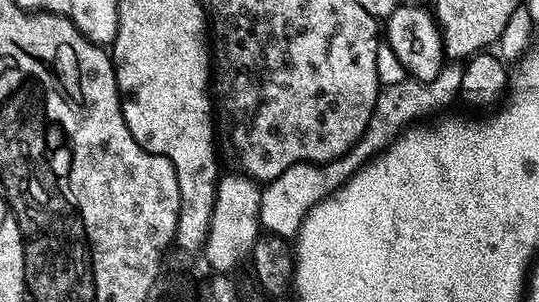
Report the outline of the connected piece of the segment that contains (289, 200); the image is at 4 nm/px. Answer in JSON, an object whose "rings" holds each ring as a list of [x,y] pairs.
{"rings":[[[450,61],[443,66],[443,69],[441,73],[439,73],[435,79],[432,80],[431,83],[419,83],[417,81],[407,81],[405,83],[401,83],[400,85],[392,85],[391,87],[382,87],[381,90],[378,92],[378,100],[376,101],[376,105],[374,106],[374,112],[372,113],[372,117],[368,121],[368,125],[366,126],[366,132],[363,133],[361,139],[359,139],[358,144],[355,145],[354,148],[350,150],[347,155],[341,155],[339,159],[333,159],[330,163],[323,163],[321,165],[316,163],[297,163],[296,165],[292,165],[288,169],[284,169],[284,173],[280,173],[280,177],[276,177],[275,179],[271,179],[269,183],[265,184],[265,186],[262,187],[262,200],[260,201],[260,224],[269,234],[281,236],[281,237],[293,237],[298,234],[298,230],[300,229],[300,225],[304,221],[304,217],[307,213],[309,213],[310,210],[313,209],[315,205],[317,205],[318,202],[321,201],[321,199],[325,199],[326,196],[332,194],[333,191],[338,190],[339,187],[342,186],[343,183],[347,183],[350,178],[354,176],[356,172],[358,172],[361,167],[369,163],[371,158],[375,155],[381,155],[383,151],[386,150],[387,147],[390,146],[391,143],[394,142],[395,139],[398,138],[399,135],[402,134],[403,131],[406,130],[407,127],[417,124],[419,121],[425,120],[427,117],[433,116],[435,113],[433,111],[438,111],[441,109],[441,107],[446,107],[449,105],[450,102],[457,100],[459,96],[461,96],[461,79],[462,79],[462,73],[463,73],[463,64],[458,61]]]}

